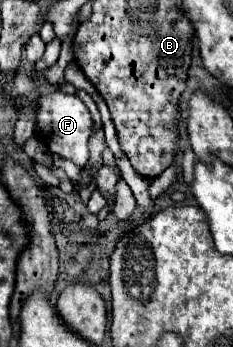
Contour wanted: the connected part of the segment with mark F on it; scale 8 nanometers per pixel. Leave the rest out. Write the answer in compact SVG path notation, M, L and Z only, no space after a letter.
M44 90L38 98L38 138L46 142L50 152L56 152L68 160L72 160L76 166L84 168L90 160L88 140L92 136L92 116L84 102L76 94L64 94L56 90Z

